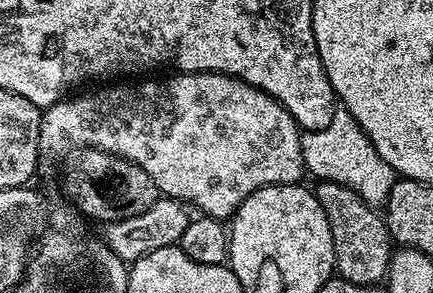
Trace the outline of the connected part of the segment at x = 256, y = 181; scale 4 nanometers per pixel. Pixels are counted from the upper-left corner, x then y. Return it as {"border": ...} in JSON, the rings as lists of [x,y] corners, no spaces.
{"border":[[[180,72],[167,74],[164,80],[143,80],[140,84],[111,84],[108,88],[97,89],[96,92],[82,92],[60,98],[55,104],[42,109],[43,121],[39,131],[39,150],[44,157],[63,155],[66,157],[68,154],[74,154],[84,148],[96,148],[102,152],[120,156],[137,166],[141,166],[141,170],[145,170],[145,174],[149,174],[149,178],[153,178],[153,182],[164,197],[180,201],[192,209],[194,209],[193,207],[199,208],[195,210],[204,216],[212,216],[214,220],[230,221],[231,217],[235,215],[235,211],[241,206],[241,202],[245,202],[245,198],[249,198],[249,194],[274,184],[300,183],[304,179],[302,176],[305,176],[307,172],[307,167],[303,161],[301,129],[289,114],[289,110],[285,110],[281,106],[281,102],[273,99],[268,92],[249,86],[245,81],[236,80],[233,76],[222,76],[220,72]]]}

